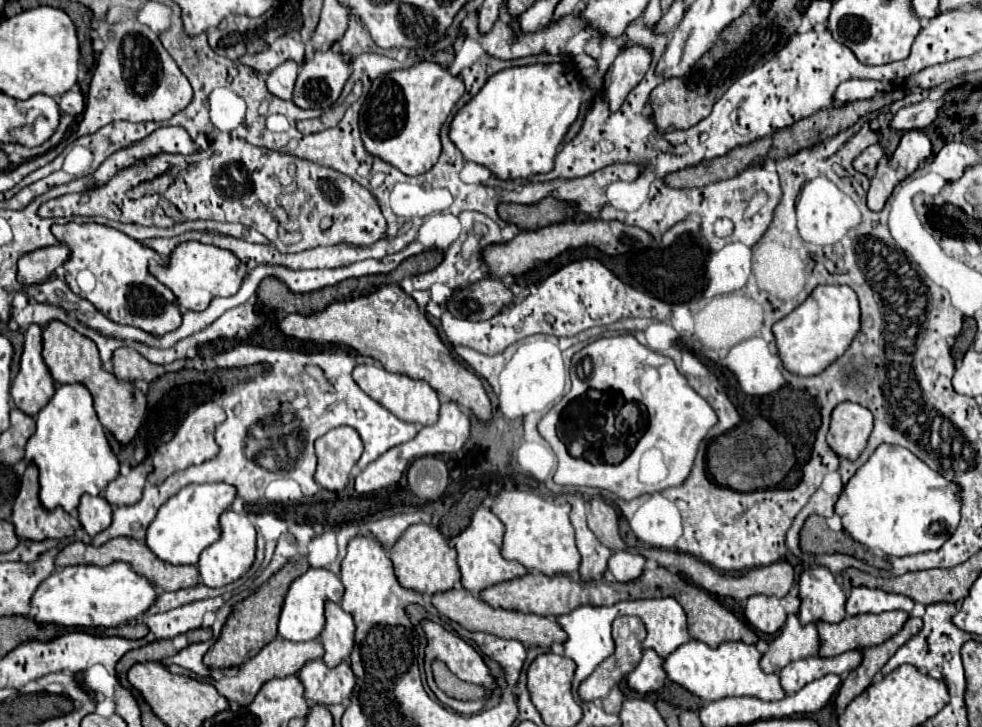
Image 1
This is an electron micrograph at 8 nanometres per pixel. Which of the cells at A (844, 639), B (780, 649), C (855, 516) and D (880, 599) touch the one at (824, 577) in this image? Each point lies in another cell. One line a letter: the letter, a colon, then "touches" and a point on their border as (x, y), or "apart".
A: touches (830, 622)
B: touches (803, 623)
C: apart
D: touches (845, 603)

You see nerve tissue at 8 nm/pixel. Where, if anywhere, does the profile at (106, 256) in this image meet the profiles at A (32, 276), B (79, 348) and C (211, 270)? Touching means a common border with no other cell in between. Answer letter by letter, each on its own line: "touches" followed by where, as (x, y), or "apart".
A: touches (68, 249)
B: apart
C: touches (166, 287)

